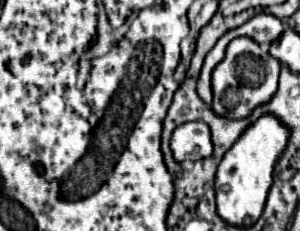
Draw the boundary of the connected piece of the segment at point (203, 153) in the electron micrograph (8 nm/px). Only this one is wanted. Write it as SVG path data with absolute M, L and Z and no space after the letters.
M203 121L179 125L171 137L171 151L177 163L183 163L187 159L199 161L211 157L213 143L211 143L209 127Z

